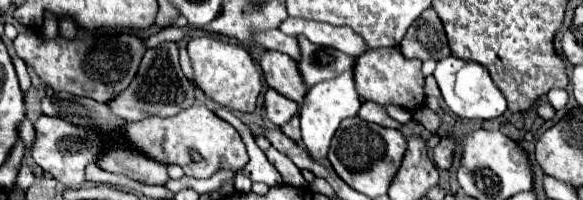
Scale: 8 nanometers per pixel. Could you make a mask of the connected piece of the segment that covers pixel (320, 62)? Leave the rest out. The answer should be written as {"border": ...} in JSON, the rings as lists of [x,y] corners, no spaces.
{"border":[[[299,37],[299,47],[301,47],[301,57],[297,61],[297,69],[303,77],[305,87],[313,87],[315,83],[321,83],[329,77],[335,77],[343,73],[345,69],[353,67],[355,59],[331,49],[331,47],[321,47],[305,37]]]}

